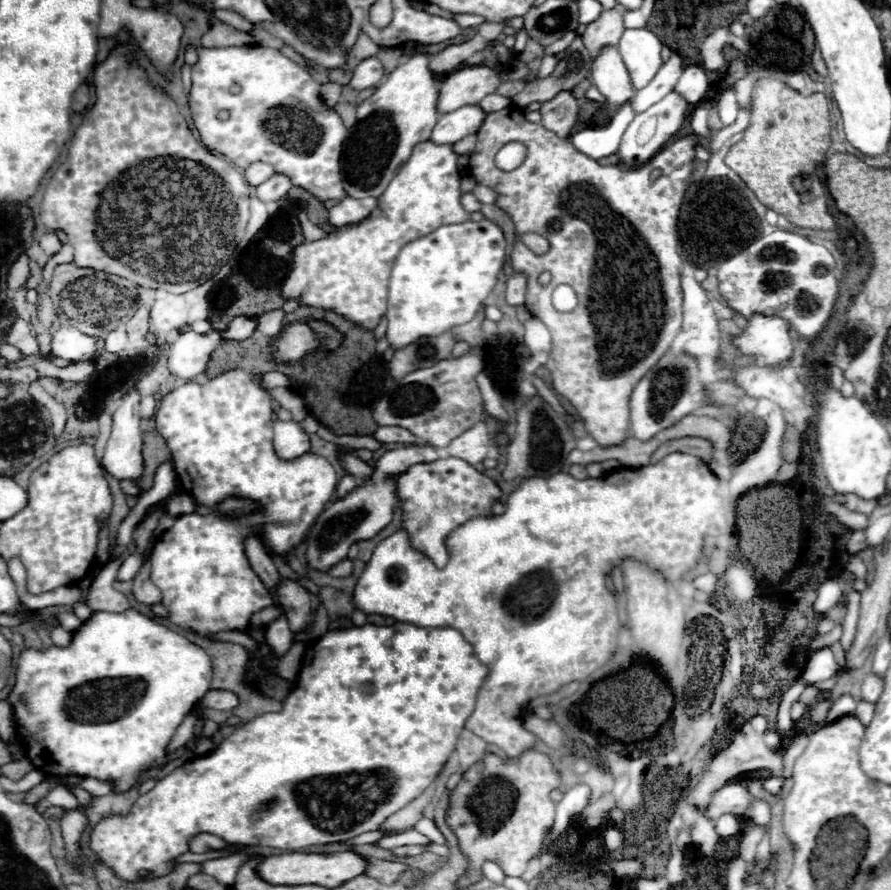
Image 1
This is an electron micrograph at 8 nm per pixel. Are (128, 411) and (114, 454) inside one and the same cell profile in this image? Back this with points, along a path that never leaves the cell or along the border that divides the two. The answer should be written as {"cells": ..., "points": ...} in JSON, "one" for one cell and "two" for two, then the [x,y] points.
{"cells":"one","points":[[126,435]]}

